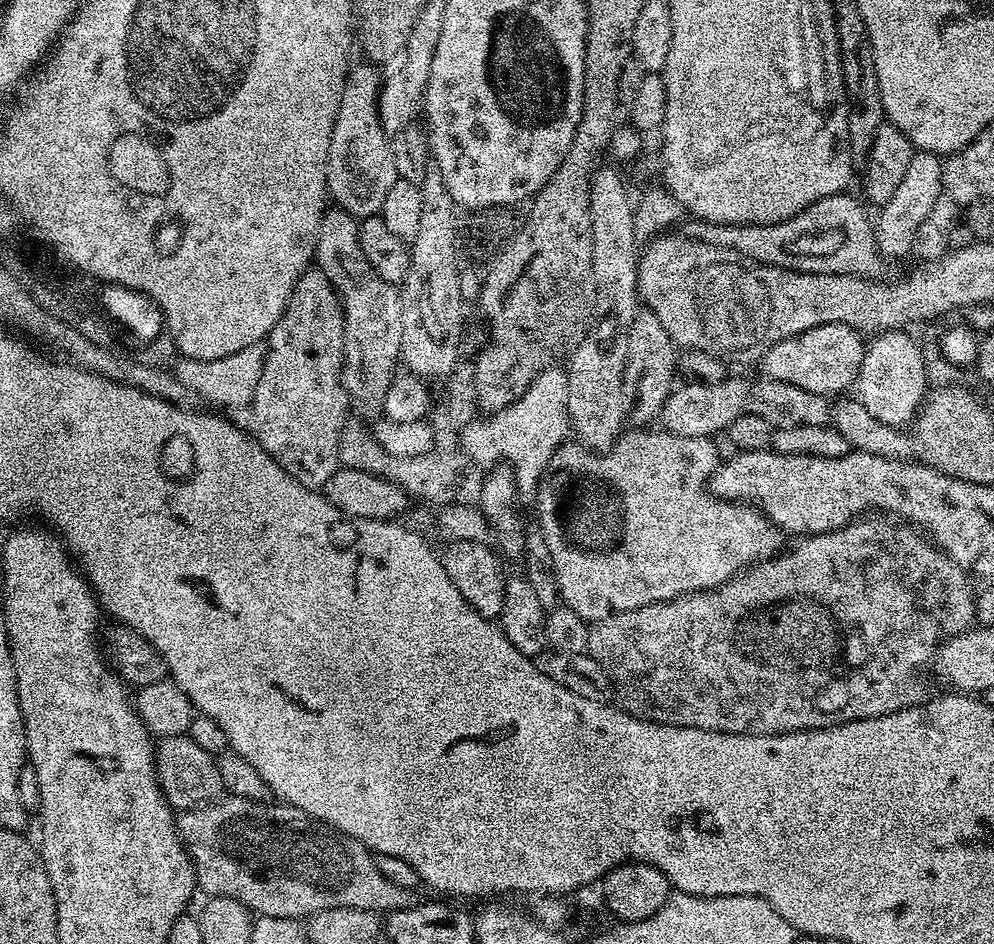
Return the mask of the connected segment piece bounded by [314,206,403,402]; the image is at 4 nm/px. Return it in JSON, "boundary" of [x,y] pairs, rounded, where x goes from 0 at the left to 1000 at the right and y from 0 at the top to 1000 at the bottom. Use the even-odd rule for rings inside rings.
{"boundary":[[[331,219],[322,230],[316,278],[332,294],[346,325],[346,411],[355,425],[382,426],[394,407],[394,385],[403,378],[404,324],[399,302],[385,297],[372,282],[364,269],[362,233],[346,220]]]}

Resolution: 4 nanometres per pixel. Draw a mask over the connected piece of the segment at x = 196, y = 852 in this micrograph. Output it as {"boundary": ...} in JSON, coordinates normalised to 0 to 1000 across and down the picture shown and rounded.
{"boundary":[[[225,841],[199,856],[182,859],[176,871],[177,883],[197,922],[197,941],[205,944],[205,949],[209,951],[233,951],[259,971],[302,975],[337,962],[359,962],[389,968],[401,962],[410,962],[416,956],[415,942],[396,939],[396,934],[384,930],[375,904],[362,891],[355,890],[333,873],[316,868],[294,852]]]}

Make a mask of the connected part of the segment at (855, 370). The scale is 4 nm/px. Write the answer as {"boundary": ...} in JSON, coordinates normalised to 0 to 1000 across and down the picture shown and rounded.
{"boundary":[[[850,343],[819,345],[780,364],[763,389],[772,401],[795,405],[795,409],[807,409],[807,413],[815,413],[815,417],[841,422],[862,406],[871,372],[870,361],[865,360],[868,360],[866,353]]]}

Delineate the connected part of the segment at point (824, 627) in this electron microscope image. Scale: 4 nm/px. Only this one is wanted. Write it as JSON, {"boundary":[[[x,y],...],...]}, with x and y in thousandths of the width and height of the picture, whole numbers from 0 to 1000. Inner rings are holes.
{"boundary":[[[870,544],[837,564],[813,566],[806,572],[809,573],[799,577],[797,585],[790,584],[776,593],[766,593],[743,612],[737,612],[723,623],[697,627],[683,631],[681,636],[662,638],[638,646],[619,648],[616,653],[599,658],[592,667],[591,692],[610,710],[613,721],[618,726],[618,733],[624,736],[623,745],[627,753],[644,763],[653,763],[655,767],[729,775],[739,780],[782,780],[792,775],[834,771],[856,763],[881,761],[892,754],[929,746],[932,734],[930,725],[926,721],[926,707],[933,699],[935,702],[939,698],[940,688],[951,675],[957,676],[975,668],[982,656],[982,627],[974,615],[975,607],[965,602],[947,581],[942,579],[923,560],[889,544]],[[918,627],[922,627],[922,648],[918,648]],[[857,657],[861,657],[861,712],[853,712],[853,708],[849,708],[849,699],[845,699],[845,695],[849,695],[849,669],[857,665]]]}

